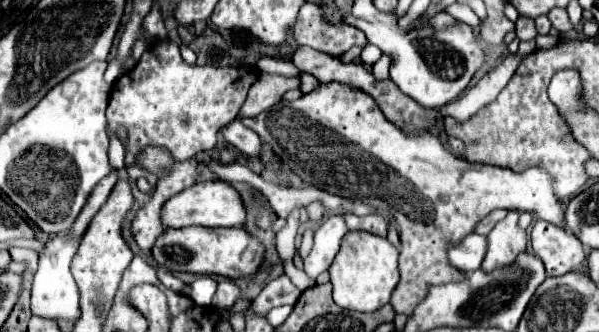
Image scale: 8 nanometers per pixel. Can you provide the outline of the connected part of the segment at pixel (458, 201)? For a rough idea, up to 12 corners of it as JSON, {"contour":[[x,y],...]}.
{"contour":[[323,83],[241,123],[305,185],[395,219],[395,313],[465,277],[493,209],[565,229],[555,179],[469,163]]}

